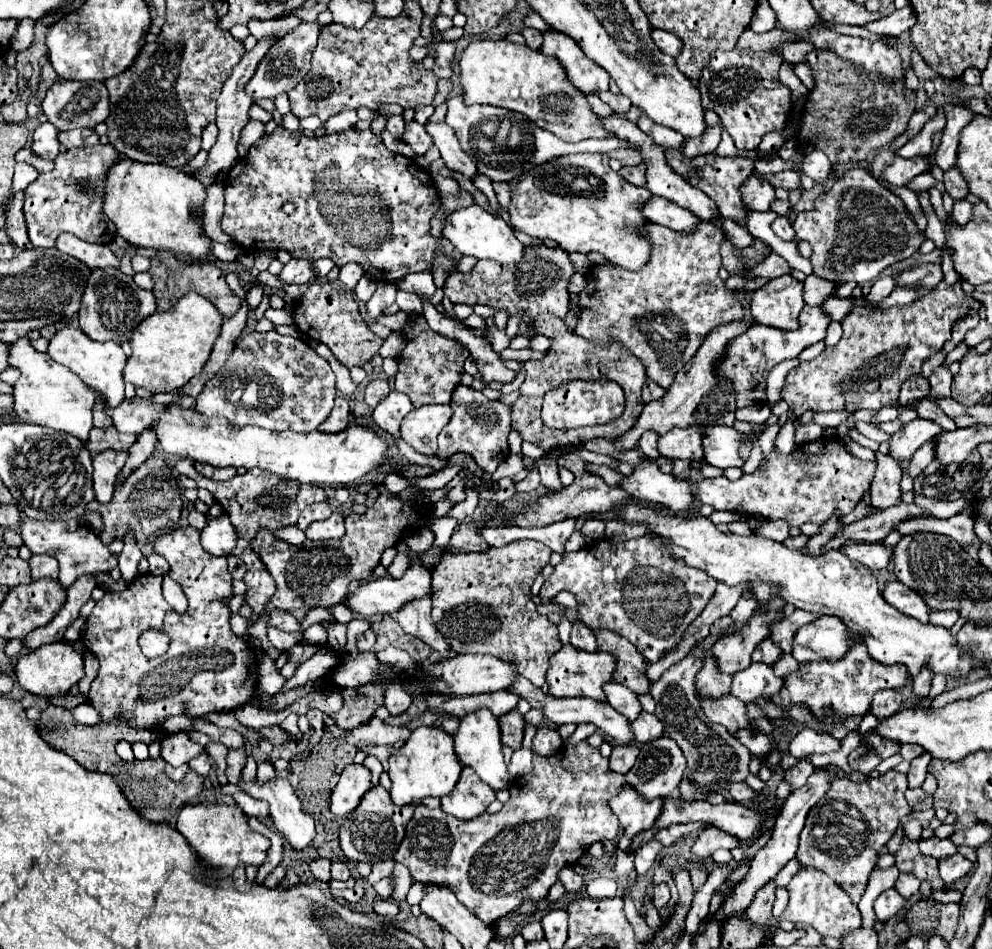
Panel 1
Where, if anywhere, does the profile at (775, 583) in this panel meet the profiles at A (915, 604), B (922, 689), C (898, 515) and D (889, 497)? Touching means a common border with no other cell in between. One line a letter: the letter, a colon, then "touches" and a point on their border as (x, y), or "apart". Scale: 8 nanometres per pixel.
A: touches (900, 610)
B: touches (922, 667)
C: touches (830, 549)
D: apart

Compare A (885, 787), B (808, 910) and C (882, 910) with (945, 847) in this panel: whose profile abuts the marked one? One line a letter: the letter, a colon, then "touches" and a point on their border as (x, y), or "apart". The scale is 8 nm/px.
A: apart
B: apart
C: apart

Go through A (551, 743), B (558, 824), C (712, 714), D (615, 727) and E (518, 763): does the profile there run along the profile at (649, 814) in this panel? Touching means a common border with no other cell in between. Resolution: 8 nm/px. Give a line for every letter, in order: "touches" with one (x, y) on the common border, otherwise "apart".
A: apart
B: touches (614, 812)
C: apart
D: apart
E: apart

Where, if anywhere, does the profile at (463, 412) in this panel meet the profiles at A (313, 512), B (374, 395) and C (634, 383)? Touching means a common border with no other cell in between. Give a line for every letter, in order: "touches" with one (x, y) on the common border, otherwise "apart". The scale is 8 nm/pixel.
A: apart
B: apart
C: touches (510, 417)

